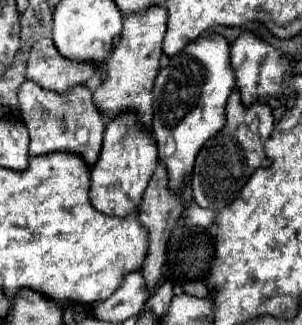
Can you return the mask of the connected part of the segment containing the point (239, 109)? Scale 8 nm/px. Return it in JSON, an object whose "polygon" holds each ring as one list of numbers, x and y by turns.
{"polygon":[[234,89,226,103,226,127,214,139,210,139,210,143,206,143,206,147,202,147,202,151,198,153,198,163,194,165,192,179,194,201,200,207,216,211,230,205,240,195,250,175,256,169,270,165,270,161,264,159,264,141,270,137,272,129,272,109,264,103,252,103,250,107,244,107,240,103,238,91]]}

